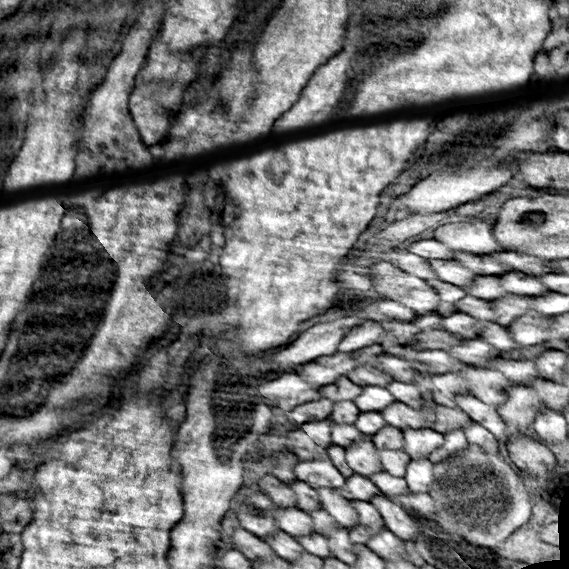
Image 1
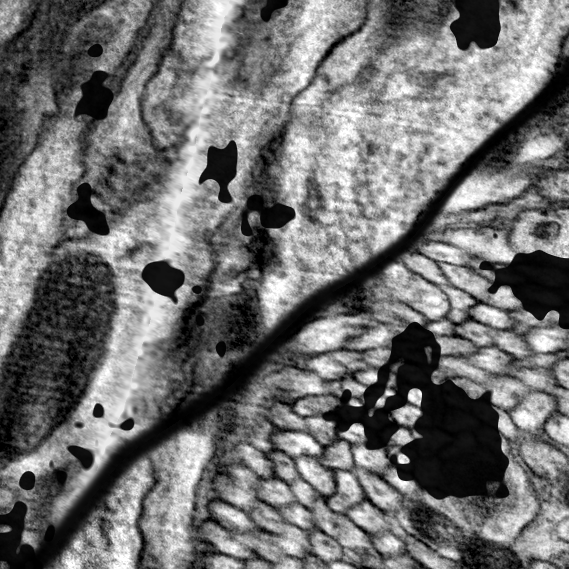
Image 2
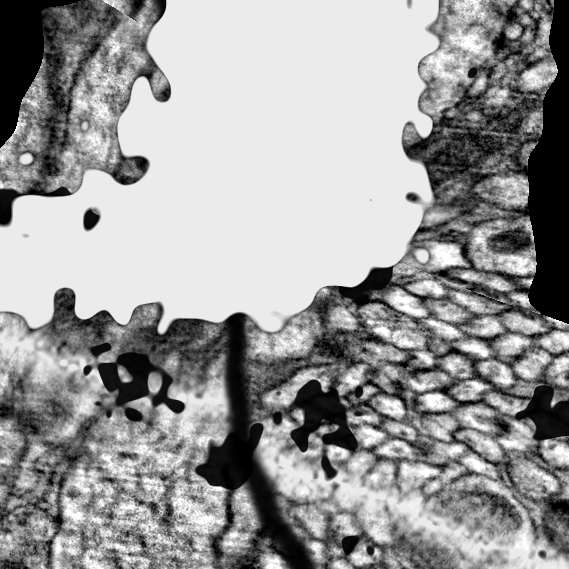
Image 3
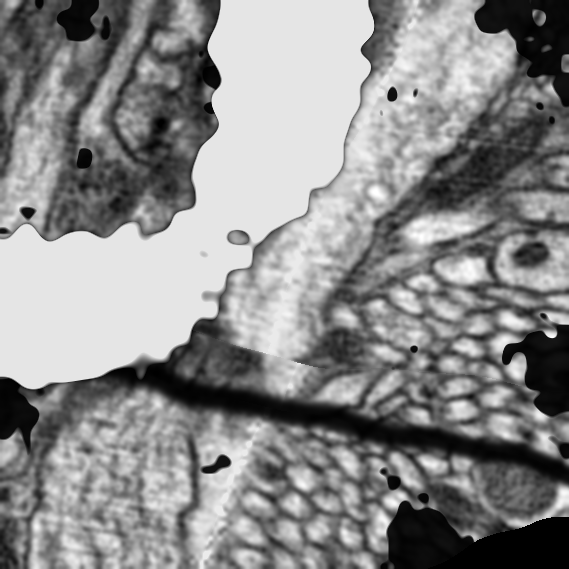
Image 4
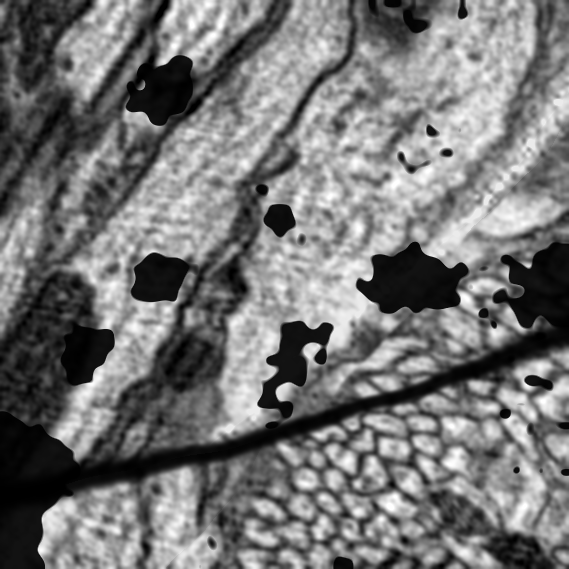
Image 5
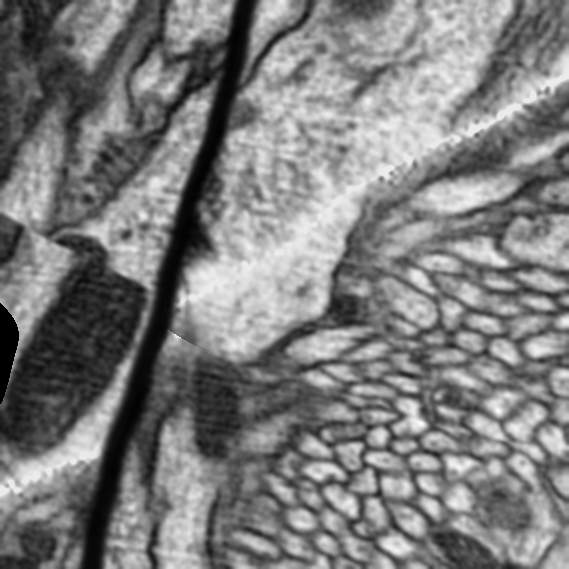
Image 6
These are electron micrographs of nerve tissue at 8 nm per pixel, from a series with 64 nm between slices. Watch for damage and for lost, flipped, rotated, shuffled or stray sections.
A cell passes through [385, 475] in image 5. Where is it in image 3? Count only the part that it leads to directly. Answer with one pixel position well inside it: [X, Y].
[342, 532]

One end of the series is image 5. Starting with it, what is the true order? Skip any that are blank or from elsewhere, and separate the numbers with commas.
5, 6, 2, 1, 4, 3

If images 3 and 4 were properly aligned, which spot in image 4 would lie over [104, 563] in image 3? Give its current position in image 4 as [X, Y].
[80, 540]

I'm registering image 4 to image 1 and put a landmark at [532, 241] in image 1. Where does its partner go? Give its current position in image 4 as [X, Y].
[531, 274]

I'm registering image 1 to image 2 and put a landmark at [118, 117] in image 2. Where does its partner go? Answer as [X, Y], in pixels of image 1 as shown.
[106, 109]

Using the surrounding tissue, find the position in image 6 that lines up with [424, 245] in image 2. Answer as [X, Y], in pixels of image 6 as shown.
[413, 256]

